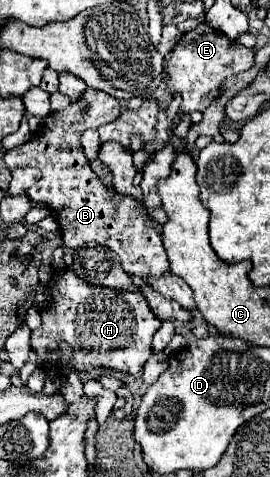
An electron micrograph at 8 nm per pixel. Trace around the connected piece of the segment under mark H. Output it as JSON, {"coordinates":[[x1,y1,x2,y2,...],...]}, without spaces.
{"coordinates":[[73,266,57,272,49,280,49,306,41,310,41,326,31,332,31,348,39,354,39,360,49,370,59,370,61,352,59,344,67,342,73,350,69,364,77,374,93,368,111,368,125,374,141,372,149,360,151,338,161,326,161,320,149,308,147,298,141,292,111,290,103,286,91,286,81,280]]}

